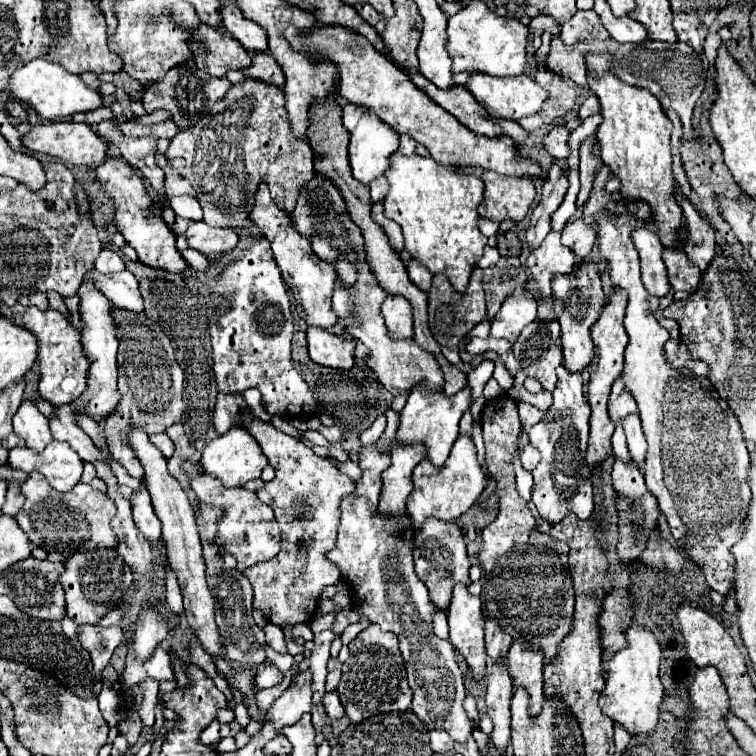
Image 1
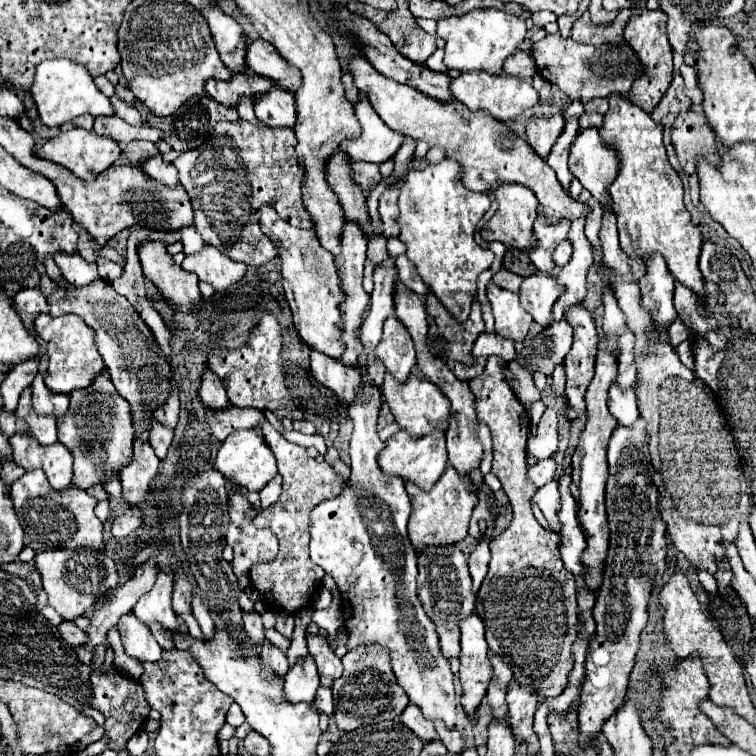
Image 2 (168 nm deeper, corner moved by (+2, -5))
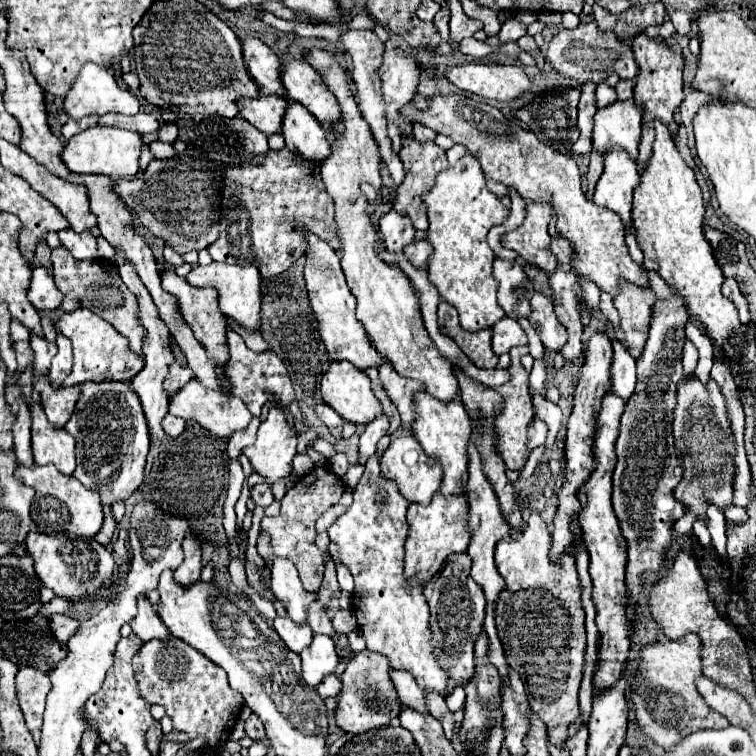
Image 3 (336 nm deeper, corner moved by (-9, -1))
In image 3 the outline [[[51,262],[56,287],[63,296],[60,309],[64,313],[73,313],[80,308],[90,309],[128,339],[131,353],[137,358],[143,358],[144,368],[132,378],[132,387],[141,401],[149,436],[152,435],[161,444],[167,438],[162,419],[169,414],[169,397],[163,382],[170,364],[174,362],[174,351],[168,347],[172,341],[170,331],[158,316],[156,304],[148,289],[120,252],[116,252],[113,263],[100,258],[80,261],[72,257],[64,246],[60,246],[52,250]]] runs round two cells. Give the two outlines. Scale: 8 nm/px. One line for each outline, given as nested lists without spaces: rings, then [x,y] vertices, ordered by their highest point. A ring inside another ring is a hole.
[[[64,246],[52,250],[51,262],[56,287],[63,296],[60,309],[64,313],[73,313],[80,308],[90,309],[128,339],[128,349],[131,353],[137,358],[143,358],[143,345],[147,342],[147,332],[143,323],[140,323],[136,295],[122,282],[116,264],[100,258],[80,261],[72,257]]]
[[[116,252],[113,263],[116,264],[117,271],[124,285],[136,295],[140,323],[143,323],[143,327],[147,332],[147,342],[143,345],[144,368],[132,378],[131,382],[134,392],[138,394],[141,401],[149,436],[152,435],[161,444],[167,438],[162,427],[162,419],[164,419],[165,415],[169,414],[169,397],[167,391],[164,390],[163,382],[167,377],[170,364],[174,362],[174,351],[171,351],[168,347],[172,338],[168,327],[165,327],[164,321],[158,316],[156,304],[153,302],[152,296],[148,292],[148,289],[146,289],[146,286],[144,286],[144,283],[142,283],[142,280],[140,280],[140,277],[138,277],[136,271],[133,270],[133,267],[129,266],[120,252]]]

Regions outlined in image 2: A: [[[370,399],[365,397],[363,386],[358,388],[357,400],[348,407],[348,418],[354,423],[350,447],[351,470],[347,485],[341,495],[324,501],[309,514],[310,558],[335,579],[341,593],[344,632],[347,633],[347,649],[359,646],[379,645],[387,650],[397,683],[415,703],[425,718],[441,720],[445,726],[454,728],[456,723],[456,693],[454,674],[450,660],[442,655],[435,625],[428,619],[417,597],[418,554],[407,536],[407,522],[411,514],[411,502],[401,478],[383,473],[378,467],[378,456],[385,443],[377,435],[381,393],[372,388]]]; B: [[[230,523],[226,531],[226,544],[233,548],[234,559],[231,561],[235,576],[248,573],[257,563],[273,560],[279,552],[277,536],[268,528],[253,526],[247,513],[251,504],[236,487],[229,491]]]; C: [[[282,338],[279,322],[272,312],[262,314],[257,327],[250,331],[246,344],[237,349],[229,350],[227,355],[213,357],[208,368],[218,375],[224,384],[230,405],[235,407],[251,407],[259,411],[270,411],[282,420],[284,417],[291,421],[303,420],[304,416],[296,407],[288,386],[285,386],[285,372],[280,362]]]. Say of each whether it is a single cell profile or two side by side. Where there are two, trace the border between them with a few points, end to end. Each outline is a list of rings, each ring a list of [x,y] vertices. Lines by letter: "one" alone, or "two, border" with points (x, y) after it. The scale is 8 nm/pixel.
A: one
B: one
C: one

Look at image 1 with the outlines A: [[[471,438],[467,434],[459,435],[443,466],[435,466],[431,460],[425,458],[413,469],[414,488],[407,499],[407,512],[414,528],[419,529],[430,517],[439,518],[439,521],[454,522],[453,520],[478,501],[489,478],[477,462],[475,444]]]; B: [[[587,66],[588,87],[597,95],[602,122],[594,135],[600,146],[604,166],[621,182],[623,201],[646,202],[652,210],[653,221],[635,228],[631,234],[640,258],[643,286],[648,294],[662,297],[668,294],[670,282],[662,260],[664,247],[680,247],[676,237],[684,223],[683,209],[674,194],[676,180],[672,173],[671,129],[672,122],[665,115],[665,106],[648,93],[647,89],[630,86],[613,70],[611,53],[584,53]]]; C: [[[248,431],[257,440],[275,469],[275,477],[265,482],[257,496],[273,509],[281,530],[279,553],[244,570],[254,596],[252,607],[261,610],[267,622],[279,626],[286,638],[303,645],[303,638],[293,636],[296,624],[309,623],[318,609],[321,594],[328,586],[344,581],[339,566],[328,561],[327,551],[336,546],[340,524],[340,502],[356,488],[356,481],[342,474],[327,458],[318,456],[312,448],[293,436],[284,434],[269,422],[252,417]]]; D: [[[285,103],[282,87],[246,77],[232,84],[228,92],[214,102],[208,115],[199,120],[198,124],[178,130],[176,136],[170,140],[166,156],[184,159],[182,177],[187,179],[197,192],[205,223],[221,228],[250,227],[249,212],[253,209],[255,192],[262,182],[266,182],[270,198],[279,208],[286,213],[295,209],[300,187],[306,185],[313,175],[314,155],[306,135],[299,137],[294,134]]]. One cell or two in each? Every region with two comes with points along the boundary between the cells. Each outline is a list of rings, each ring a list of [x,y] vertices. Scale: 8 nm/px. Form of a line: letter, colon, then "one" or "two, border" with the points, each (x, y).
A: one
B: two, border (645, 226), (659, 237), (660, 242), (664, 246)
C: one
D: one

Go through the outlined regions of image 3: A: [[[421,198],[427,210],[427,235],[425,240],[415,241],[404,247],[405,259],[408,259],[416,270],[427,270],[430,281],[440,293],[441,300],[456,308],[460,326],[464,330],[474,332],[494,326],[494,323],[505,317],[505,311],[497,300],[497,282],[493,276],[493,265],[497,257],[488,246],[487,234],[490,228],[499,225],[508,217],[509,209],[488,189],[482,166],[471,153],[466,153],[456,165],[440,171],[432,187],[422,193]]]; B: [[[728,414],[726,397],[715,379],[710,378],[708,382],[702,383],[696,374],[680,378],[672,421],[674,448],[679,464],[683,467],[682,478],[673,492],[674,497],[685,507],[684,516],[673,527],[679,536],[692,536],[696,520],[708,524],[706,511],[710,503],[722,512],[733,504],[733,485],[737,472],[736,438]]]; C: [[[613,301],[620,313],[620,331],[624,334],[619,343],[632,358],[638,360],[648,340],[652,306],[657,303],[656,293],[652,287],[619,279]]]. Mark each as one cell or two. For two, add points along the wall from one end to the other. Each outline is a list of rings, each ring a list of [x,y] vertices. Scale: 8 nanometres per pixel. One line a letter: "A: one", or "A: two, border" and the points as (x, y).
A: two, border (424, 240), (432, 247), (431, 254), (427, 259), (427, 270)
B: one
C: one

